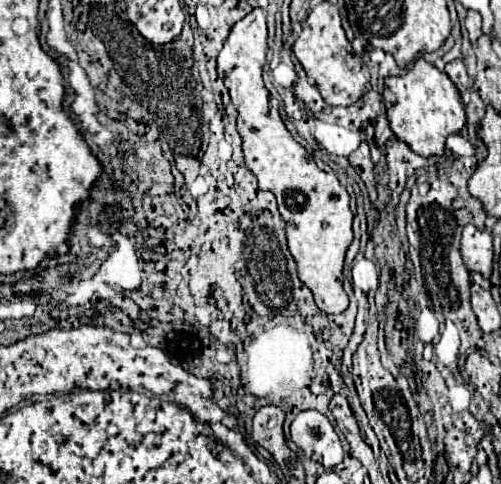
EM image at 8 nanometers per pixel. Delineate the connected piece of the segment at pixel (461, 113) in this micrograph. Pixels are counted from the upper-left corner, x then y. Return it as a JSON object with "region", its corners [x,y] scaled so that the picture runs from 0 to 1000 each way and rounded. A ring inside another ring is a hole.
{"region":[[[832,120],[812,153],[768,161],[764,207],[780,269],[836,322],[884,318],[888,285],[928,264],[932,236],[916,186],[884,145],[868,140],[844,120]]]}

